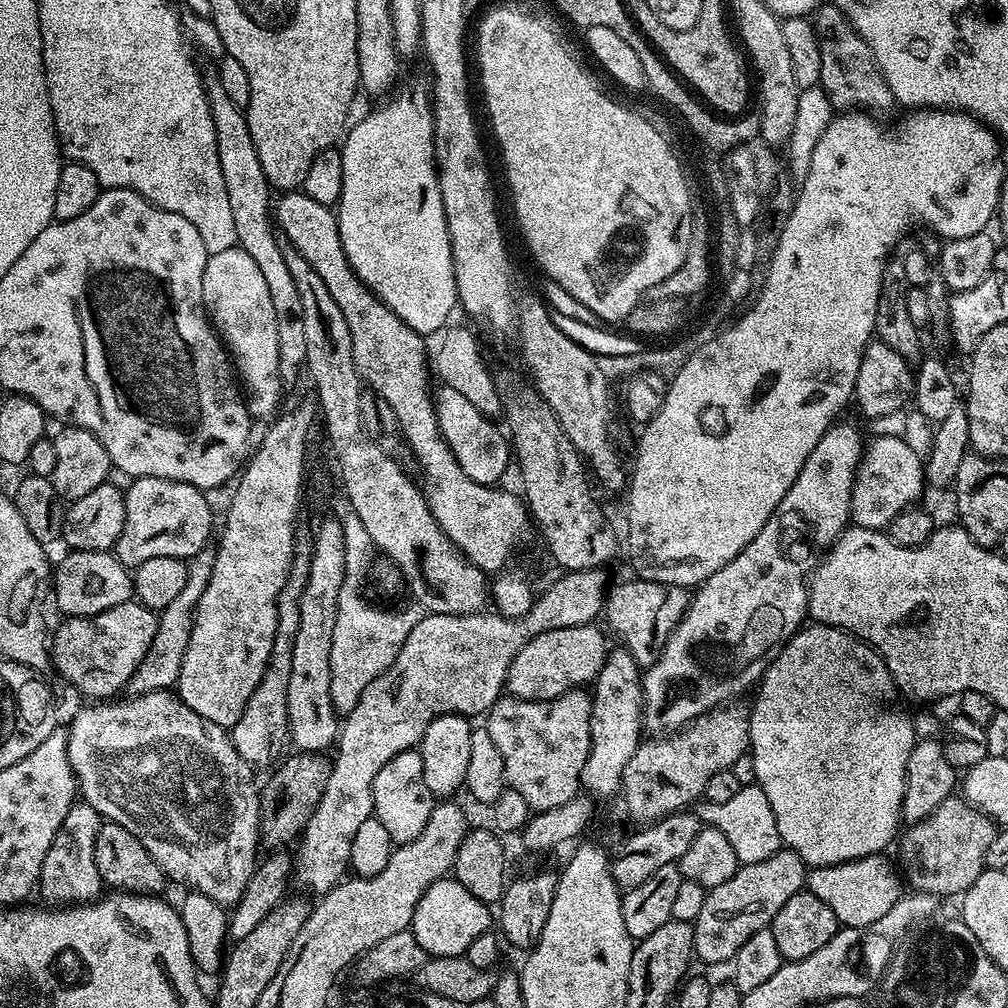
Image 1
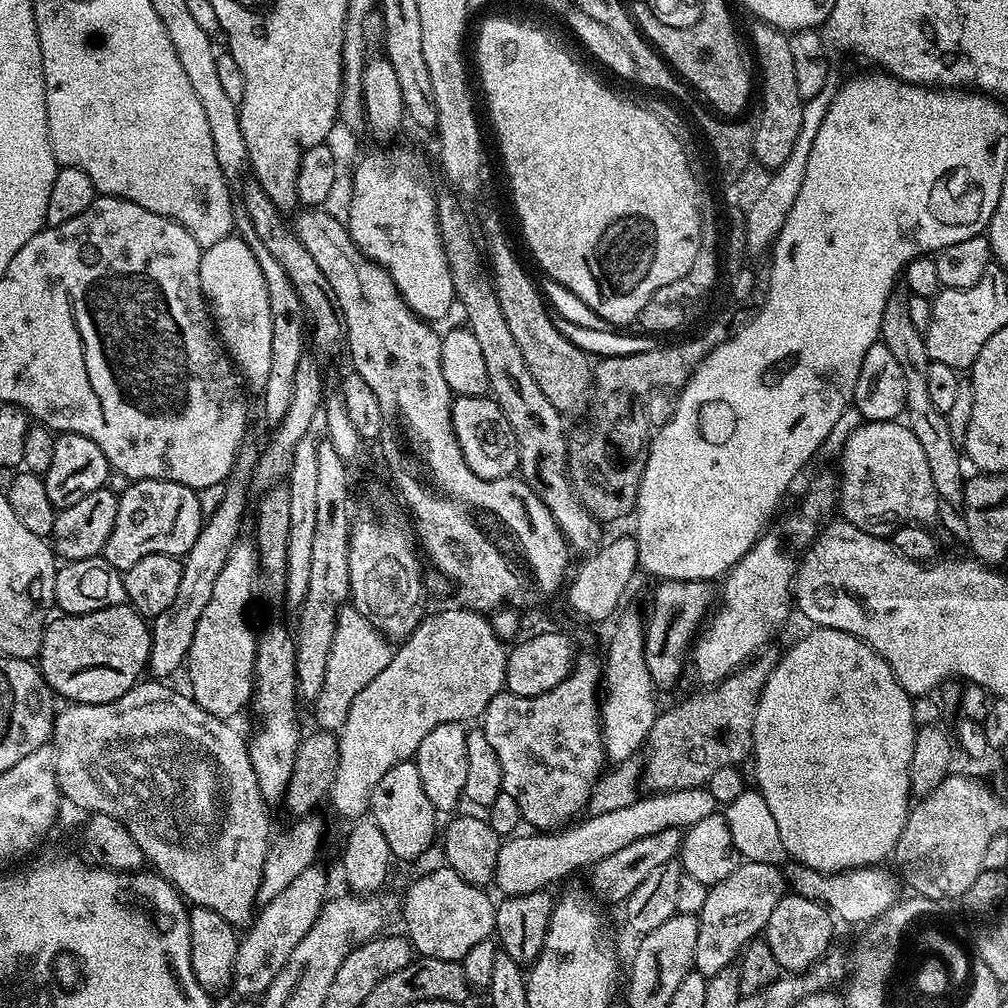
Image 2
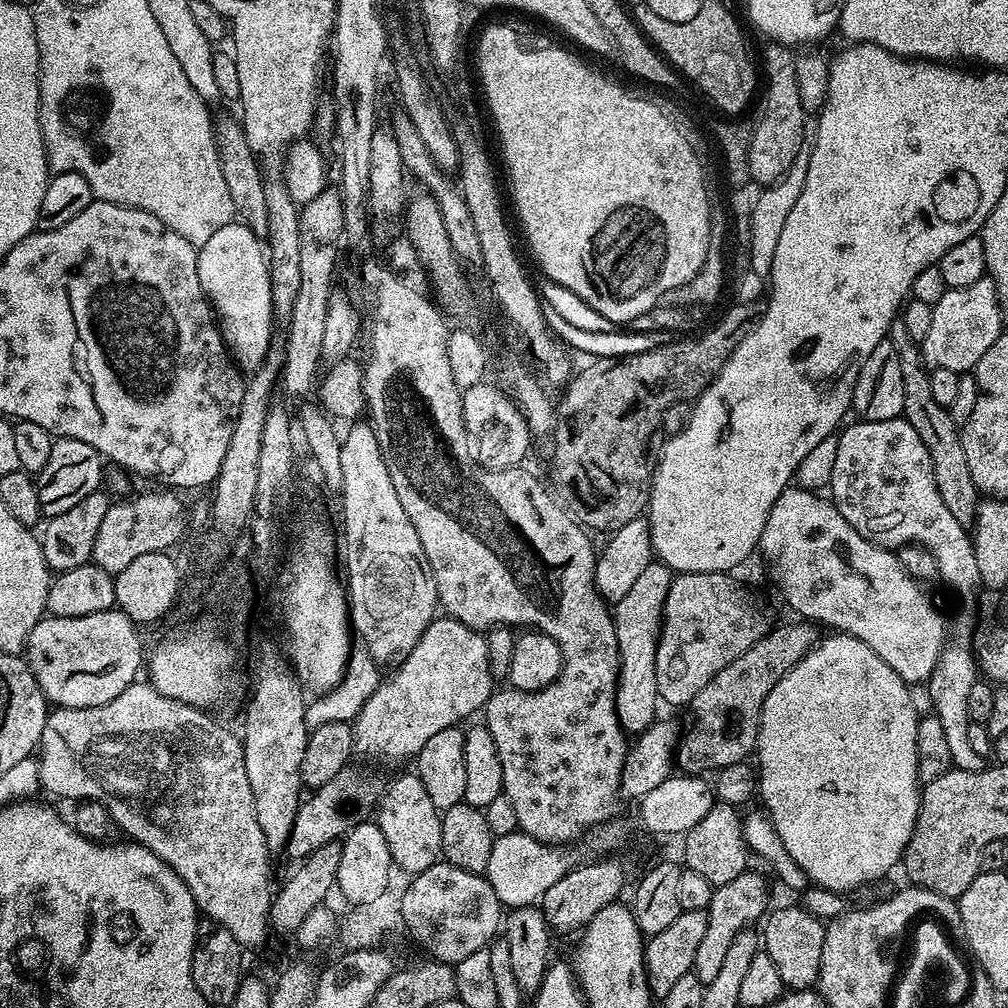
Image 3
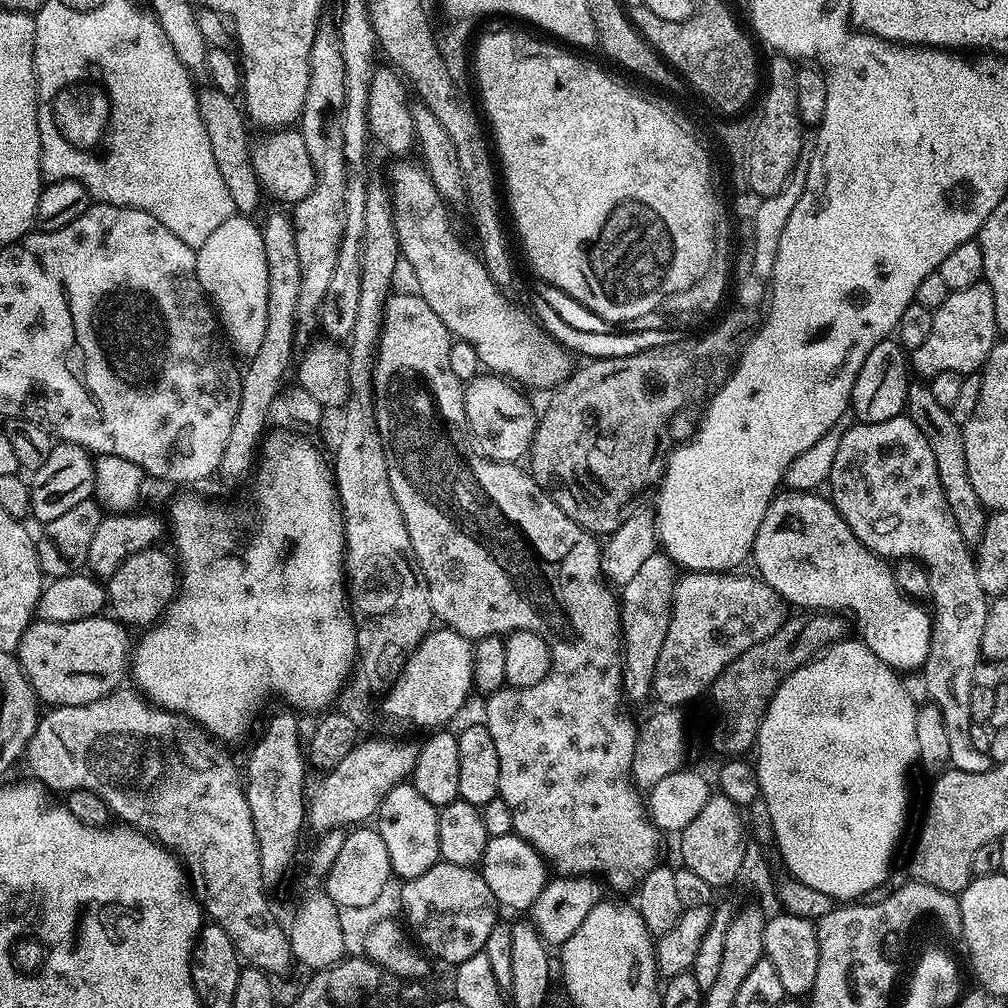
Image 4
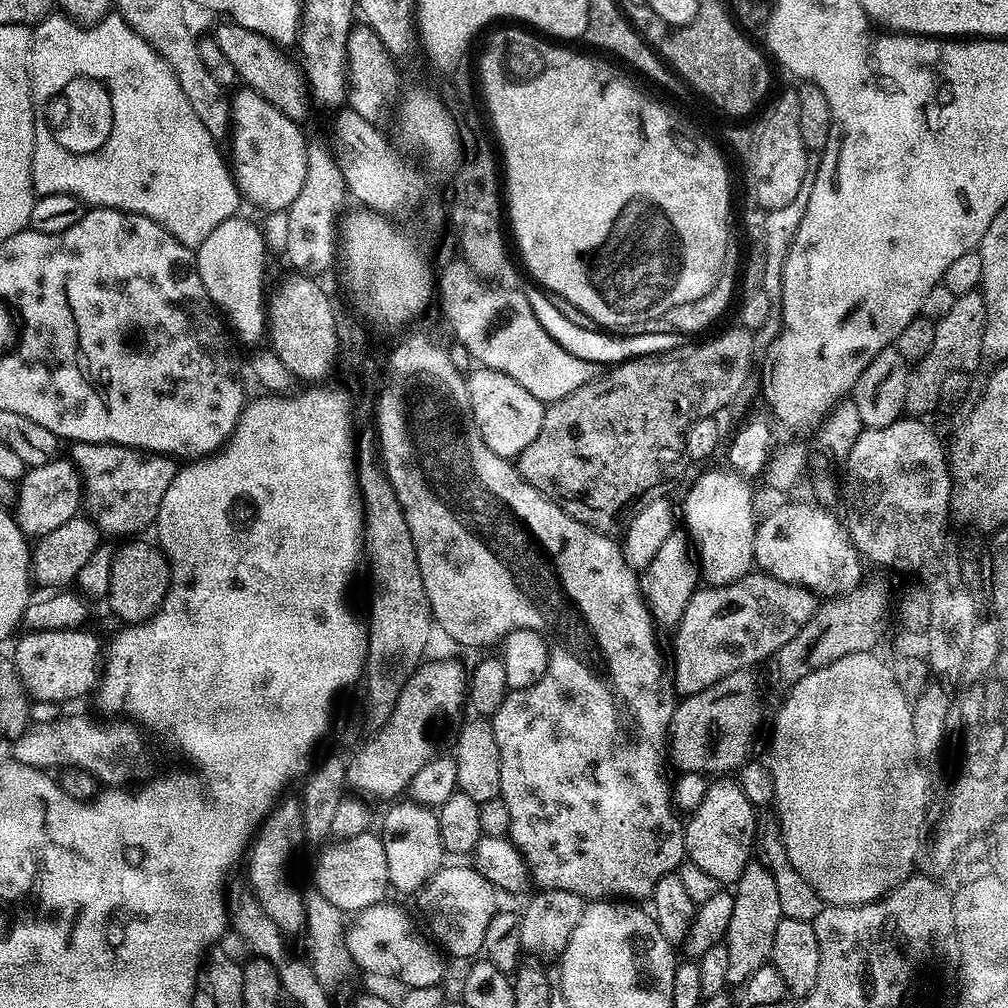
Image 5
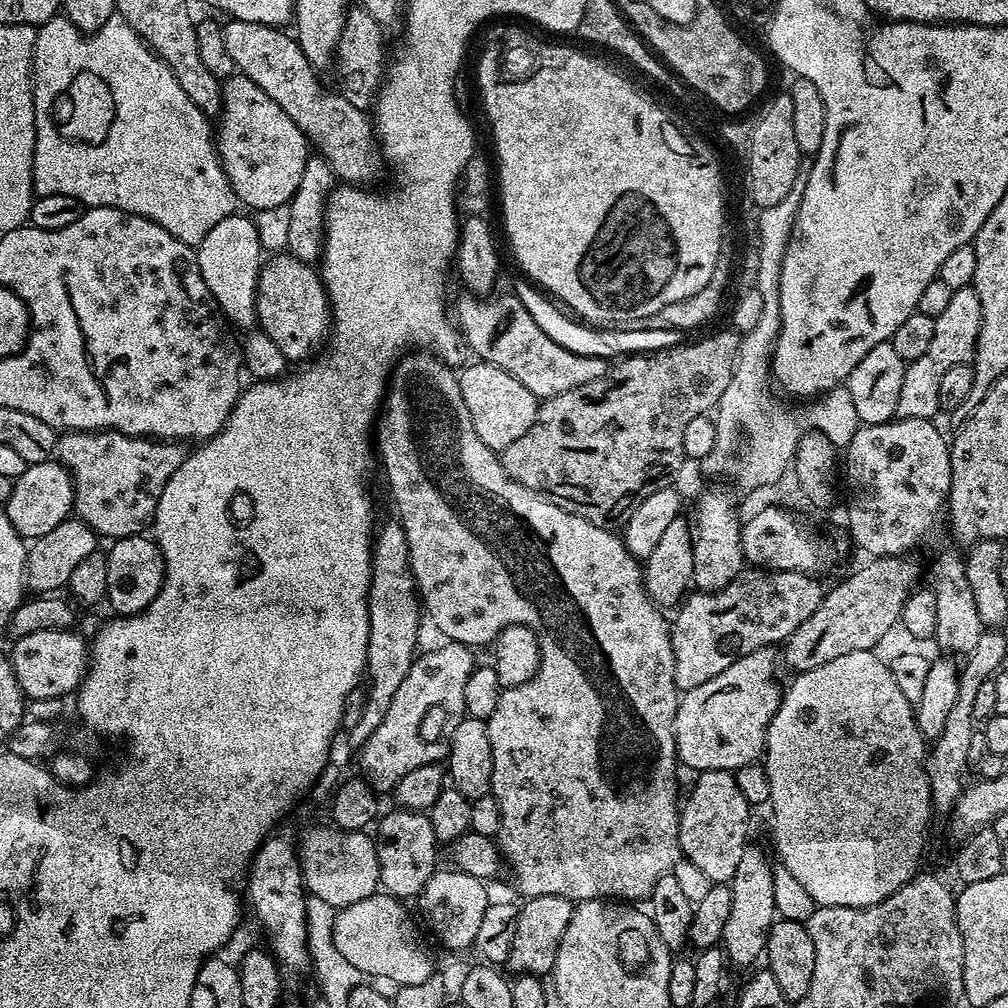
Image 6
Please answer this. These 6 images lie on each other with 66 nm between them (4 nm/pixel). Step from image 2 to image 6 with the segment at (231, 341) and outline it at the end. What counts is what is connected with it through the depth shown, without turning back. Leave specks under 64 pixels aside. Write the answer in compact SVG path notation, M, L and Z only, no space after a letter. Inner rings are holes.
M233 214L222 218L222 222L218 222L218 226L214 226L214 230L210 230L210 234L206 234L206 238L202 238L202 242L196 248L196 257L198 258L198 270L202 270L202 278L210 290L214 303L224 313L227 323L237 329L240 327L244 328L243 330L248 330L257 323L256 287L260 277L262 255L260 256L259 230L256 229L252 221L240 215Z

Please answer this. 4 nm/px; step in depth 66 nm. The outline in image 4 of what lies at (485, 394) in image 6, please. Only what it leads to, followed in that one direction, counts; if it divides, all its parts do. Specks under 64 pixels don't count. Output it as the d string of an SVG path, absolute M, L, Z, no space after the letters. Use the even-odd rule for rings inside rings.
M481 374L467 381L464 405L468 428L474 440L476 435L475 443L480 451L491 460L516 462L519 461L519 456L529 455L536 433L538 412L537 409L532 409L531 402L523 394L525 395L515 383L495 374Z

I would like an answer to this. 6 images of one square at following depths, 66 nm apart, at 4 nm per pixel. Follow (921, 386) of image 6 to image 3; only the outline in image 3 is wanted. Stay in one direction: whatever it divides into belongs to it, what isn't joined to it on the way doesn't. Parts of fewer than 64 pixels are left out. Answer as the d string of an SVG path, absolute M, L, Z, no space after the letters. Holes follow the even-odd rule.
M985 275L974 286L965 288L950 288L942 294L939 302L932 305L932 317L930 318L930 331L926 333L926 338L919 341L920 356L928 370L937 368L938 370L954 370L961 374L971 373L977 362L994 346L994 342L999 338L1002 329L1005 327L1005 313L1000 310L1000 299L996 293L996 283L991 276Z

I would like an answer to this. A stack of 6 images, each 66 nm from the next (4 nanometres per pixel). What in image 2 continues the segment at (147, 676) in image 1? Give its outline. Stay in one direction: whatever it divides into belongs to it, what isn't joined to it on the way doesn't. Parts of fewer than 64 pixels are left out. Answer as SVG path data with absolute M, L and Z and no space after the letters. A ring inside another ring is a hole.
M251 442L241 444L232 474L222 488L224 497L217 502L213 512L207 513L204 527L200 529L194 546L190 546L188 553L182 557L182 578L178 581L178 594L174 594L174 602L170 602L162 614L151 617L151 644L146 668L153 677L168 678L164 676L172 676L179 668L181 671L185 667L198 618L202 618L202 610L206 610L206 602L210 602L210 594L214 594L214 582L218 582L218 574L222 574L222 566L226 566L230 550L241 539L240 527L244 524L248 487L251 489L254 484L257 459L257 445Z

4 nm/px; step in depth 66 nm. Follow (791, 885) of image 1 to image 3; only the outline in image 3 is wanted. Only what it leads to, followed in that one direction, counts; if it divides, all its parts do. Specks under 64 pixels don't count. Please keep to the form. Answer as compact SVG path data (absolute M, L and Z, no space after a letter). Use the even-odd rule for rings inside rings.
M746 870L734 878L734 882L726 882L713 887L712 897L706 909L708 921L706 922L706 934L702 938L702 943L698 946L698 954L694 954L694 966L692 973L704 983L704 985L714 982L718 978L718 970L722 967L723 960L726 959L726 950L730 942L739 932L745 931L752 920L752 912L763 913L769 907L768 904L768 884L753 870Z

